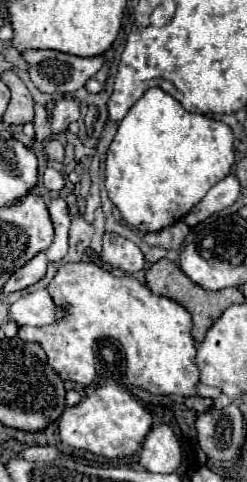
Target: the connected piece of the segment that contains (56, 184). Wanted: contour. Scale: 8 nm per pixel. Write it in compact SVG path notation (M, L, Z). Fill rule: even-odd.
M46 168L46 172L42 174L42 182L44 182L44 186L48 190L58 192L64 186L64 176L58 170L54 170L54 168Z

